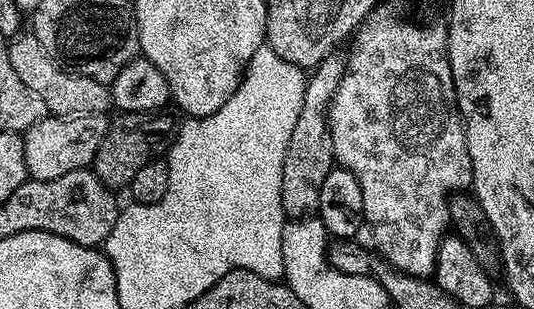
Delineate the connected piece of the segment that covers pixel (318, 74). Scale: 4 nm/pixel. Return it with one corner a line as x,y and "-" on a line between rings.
331,55
315,65
309,74
304,91
304,103
300,107
300,119
296,119
296,128
292,130
292,139
288,139
288,151
284,155
284,179
282,180
282,206
287,218
297,219
317,214
320,203
320,186
323,185
328,171
335,168
332,151
330,127
326,124
326,111
330,101
340,87
342,70
341,60

